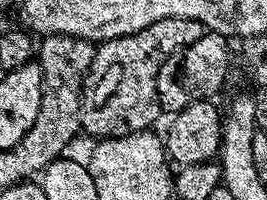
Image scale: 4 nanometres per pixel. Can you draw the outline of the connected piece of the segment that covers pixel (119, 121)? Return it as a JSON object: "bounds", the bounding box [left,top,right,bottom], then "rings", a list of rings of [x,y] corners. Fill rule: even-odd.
{"bounds":[81,18,206,140],"rings":[[[165,18],[138,33],[100,43],[85,76],[81,98],[82,129],[99,140],[117,139],[152,129],[153,124],[163,116],[157,98],[159,70],[167,58],[191,46],[191,42],[199,42],[206,31],[199,21]]]}

